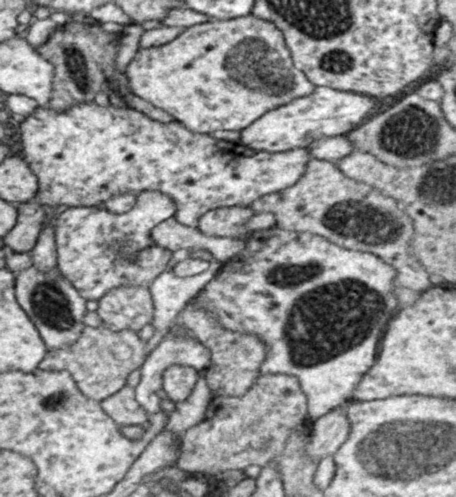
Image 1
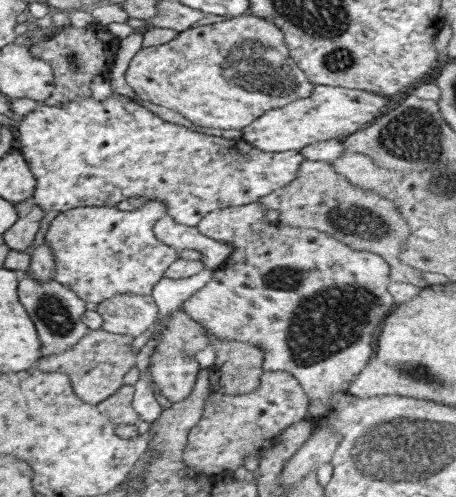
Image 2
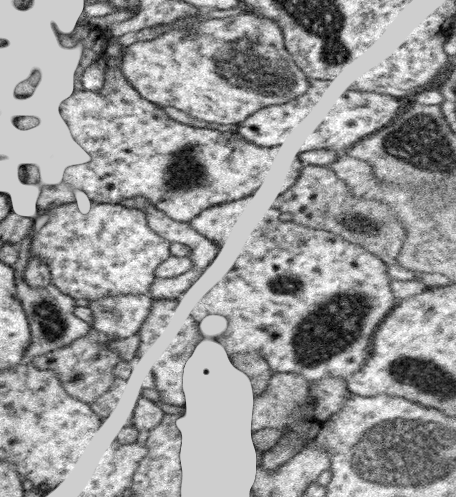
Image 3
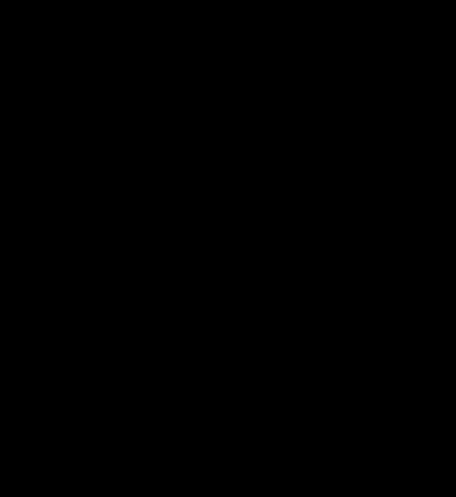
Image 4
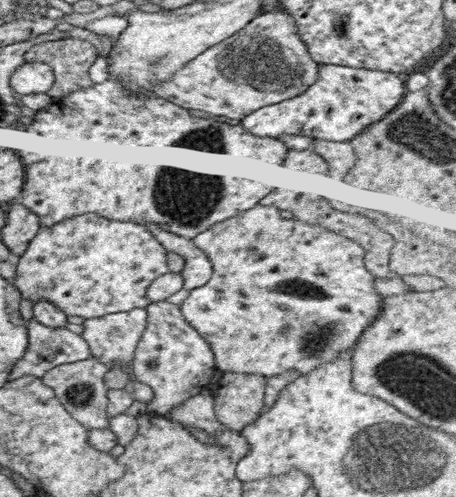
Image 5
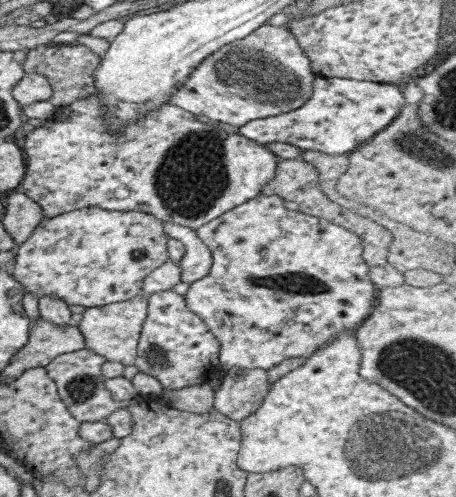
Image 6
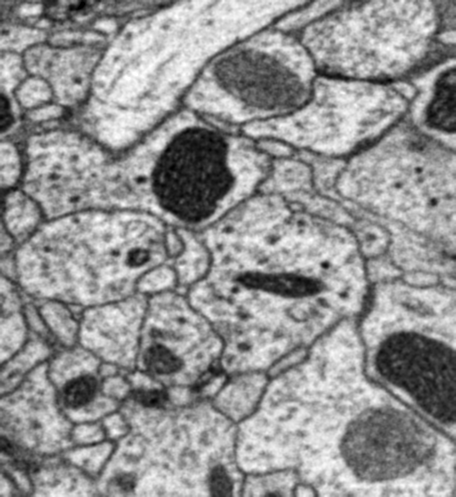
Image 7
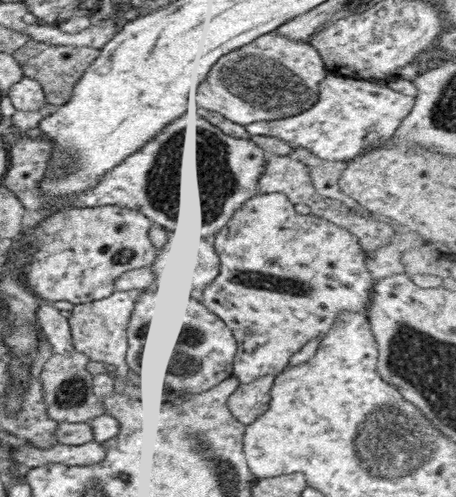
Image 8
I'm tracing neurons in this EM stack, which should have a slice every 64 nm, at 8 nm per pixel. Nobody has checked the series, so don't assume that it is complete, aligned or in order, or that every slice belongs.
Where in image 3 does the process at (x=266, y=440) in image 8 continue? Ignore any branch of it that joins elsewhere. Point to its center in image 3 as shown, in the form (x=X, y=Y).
(x=399, y=470)

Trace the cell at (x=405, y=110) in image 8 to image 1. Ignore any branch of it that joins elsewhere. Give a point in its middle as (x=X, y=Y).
(x=326, y=113)

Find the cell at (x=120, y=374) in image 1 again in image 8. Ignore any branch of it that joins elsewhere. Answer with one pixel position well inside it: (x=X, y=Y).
(x=68, y=396)

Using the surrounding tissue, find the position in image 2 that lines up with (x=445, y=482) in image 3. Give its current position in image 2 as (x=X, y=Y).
(x=440, y=478)

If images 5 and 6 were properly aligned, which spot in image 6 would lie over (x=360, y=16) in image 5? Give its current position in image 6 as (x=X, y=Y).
(x=357, y=30)

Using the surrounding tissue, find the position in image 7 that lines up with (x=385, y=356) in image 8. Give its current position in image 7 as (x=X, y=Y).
(x=376, y=355)

